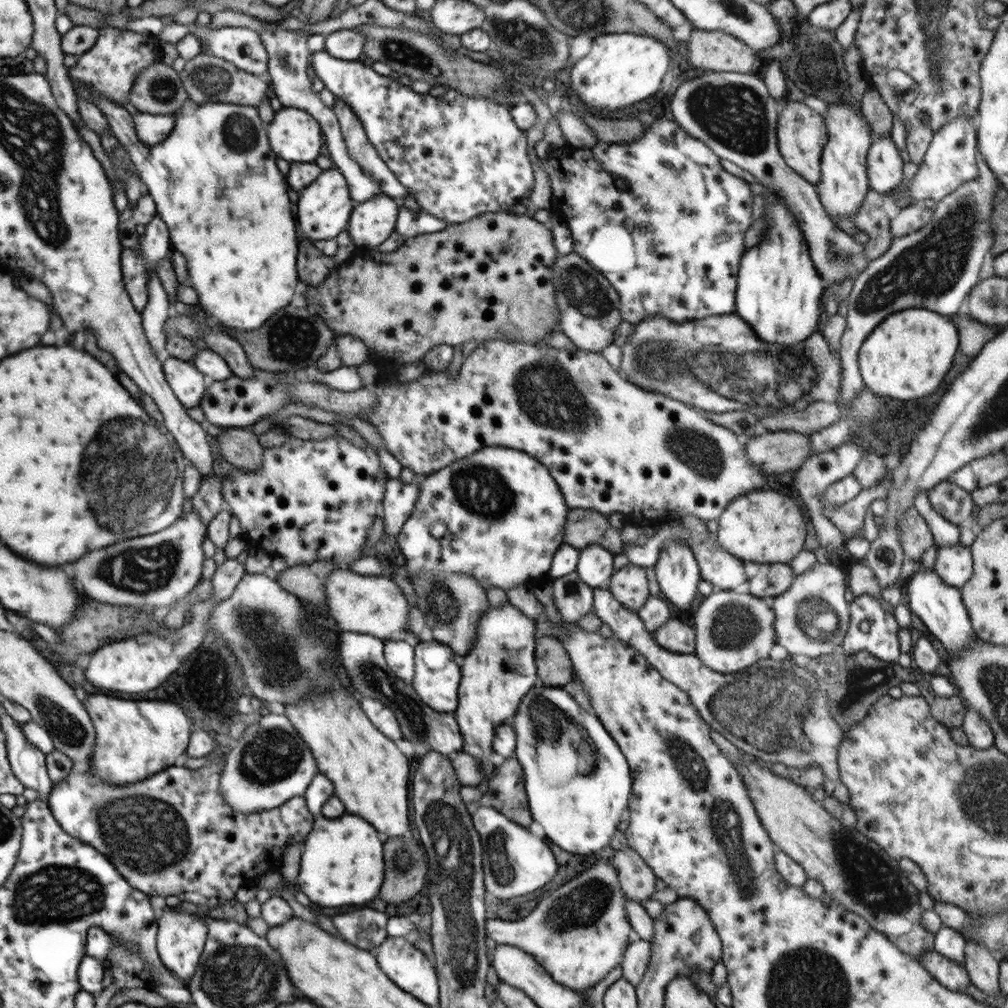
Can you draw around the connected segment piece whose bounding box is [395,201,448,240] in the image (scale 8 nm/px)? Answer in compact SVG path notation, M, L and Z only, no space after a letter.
M400 201L397 225L395 230L404 236L405 240L421 234L430 234L442 230L448 222L440 220L426 211L412 211L403 206Z

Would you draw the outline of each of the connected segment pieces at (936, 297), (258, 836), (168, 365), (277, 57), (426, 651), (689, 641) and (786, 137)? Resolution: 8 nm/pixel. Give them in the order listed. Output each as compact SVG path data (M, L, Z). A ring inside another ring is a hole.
M979 159L979 175L963 182L954 192L947 194L936 202L933 209L933 217L928 225L924 225L916 232L910 232L906 236L894 238L890 248L874 260L857 277L853 289L848 296L848 315L846 320L846 330L840 340L840 373L841 389L840 396L836 404L840 406L843 416L832 426L814 432L811 435L812 448L809 456L832 450L843 444L844 438L852 434L853 422L851 416L847 414L849 402L856 398L856 395L865 387L859 370L859 348L864 344L865 339L892 314L908 309L934 310L938 314L957 314L963 310L965 300L970 295L975 285L979 282L980 267L984 262L984 256L993 245L993 232L991 231L991 210L994 204L995 190L998 184L996 175L989 169L987 162Z
M225 757L213 759L214 764L199 769L190 769L177 763L148 779L124 786L110 785L88 771L84 774L72 771L70 777L62 780L62 783L52 784L52 793L47 803L57 823L67 833L96 847L101 854L112 860L130 886L137 887L150 897L178 896L181 901L214 909L215 906L234 899L239 887L248 878L258 874L258 862L280 860L284 849L292 841L303 845L316 818L310 814L303 796L292 798L282 806L266 812L234 812L234 808L228 806L220 794L220 773L225 769Z
M170 357L164 360L163 372L167 383L186 407L198 406L207 392L208 380L189 362Z
M262 31L259 33L262 39L263 45L267 50L268 68L271 76L270 86L273 87L273 94L280 101L283 107L298 107L300 110L307 111L311 114L320 125L321 131L326 136L326 148L331 154L334 167L344 175L346 182L348 183L349 193L352 200L358 202L366 202L375 196L378 196L381 192L379 186L376 184L375 178L372 178L369 174L366 174L357 162L348 154L342 131L333 109L325 106L320 100L318 93L313 92L311 87L311 78L308 76L306 68L308 66L308 45L306 44L308 34L305 31Z
M438 641L418 643L415 646L415 675L412 685L418 696L431 709L437 710L439 713L454 713L458 706L457 690L461 681L461 667L454 658L456 658L455 652L449 646Z
M671 618L654 634L656 642L666 650L678 654L695 654L695 630L693 627Z
M788 101L777 120L777 148L785 163L802 178L817 185L821 179L822 151L828 142L828 129L822 115L804 102Z

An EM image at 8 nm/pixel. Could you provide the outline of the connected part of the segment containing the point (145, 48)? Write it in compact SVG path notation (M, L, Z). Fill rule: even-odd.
M110 25L99 28L96 44L78 56L77 64L67 69L78 98L90 101L90 95L100 95L123 106L130 99L136 77L157 59L160 40L150 34L138 34Z

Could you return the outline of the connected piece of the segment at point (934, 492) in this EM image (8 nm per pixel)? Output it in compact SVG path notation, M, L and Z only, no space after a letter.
M946 479L927 493L934 510L948 522L959 526L970 523L974 502L971 493L967 490Z

